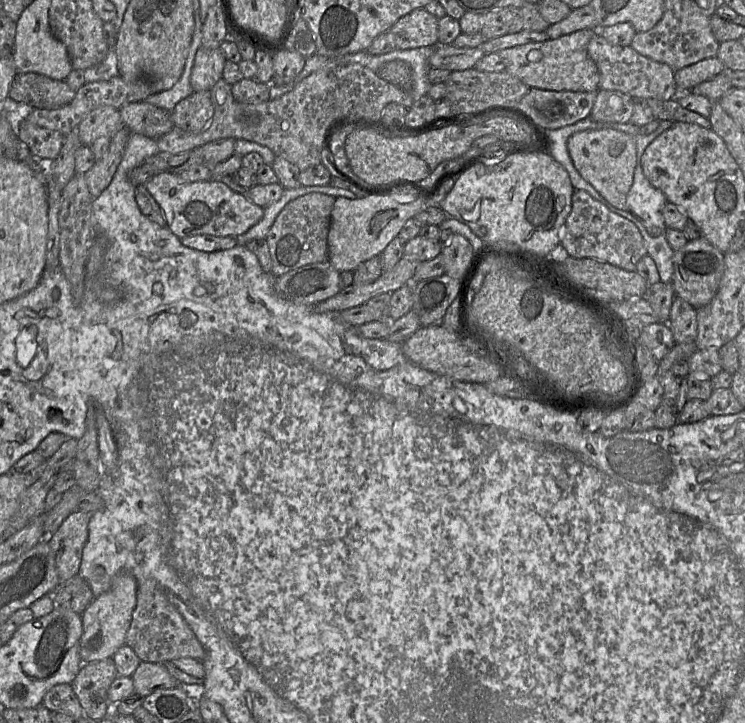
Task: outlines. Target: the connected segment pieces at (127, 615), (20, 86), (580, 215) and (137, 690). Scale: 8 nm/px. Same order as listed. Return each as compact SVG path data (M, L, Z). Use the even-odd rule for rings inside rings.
M125 572L119 573L113 578L109 589L95 597L82 612L83 631L79 652L83 663L112 658L120 647L126 645L127 631L137 603L137 590L138 582L134 576Z
M17 73L9 97L22 106L40 109L56 109L69 104L75 97L66 80L55 80L42 74Z
M574 189L571 211L562 226L560 245L574 258L595 258L627 271L636 271L638 261L647 255L643 237L630 220L610 211L585 190Z
M142 661L131 677L134 693L141 697L146 697L158 690L173 689L181 685L162 663Z

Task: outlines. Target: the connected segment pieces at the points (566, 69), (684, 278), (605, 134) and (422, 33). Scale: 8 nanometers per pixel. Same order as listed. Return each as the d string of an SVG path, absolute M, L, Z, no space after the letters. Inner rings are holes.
M582 29L557 39L531 42L496 53L505 61L506 71L530 88L574 92L598 91L600 74L587 52L587 46L596 33L598 29Z
M703 236L688 241L681 249L674 251L672 285L675 296L695 309L707 305L718 291L724 272L724 255Z
M612 128L575 132L567 140L575 168L611 205L623 208L636 165L635 136Z
M418 8L401 17L388 31L399 50L434 46L438 43L438 18Z

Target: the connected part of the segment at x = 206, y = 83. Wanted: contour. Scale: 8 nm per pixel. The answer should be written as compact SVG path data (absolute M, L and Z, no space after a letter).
M202 45L198 48L190 83L194 91L210 91L216 82L223 77L226 57L221 50L208 49Z

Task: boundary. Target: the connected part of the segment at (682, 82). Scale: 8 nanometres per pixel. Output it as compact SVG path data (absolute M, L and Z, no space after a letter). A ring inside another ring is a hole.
M716 56L701 60L674 72L678 94L692 91L698 84L725 71L722 61Z

